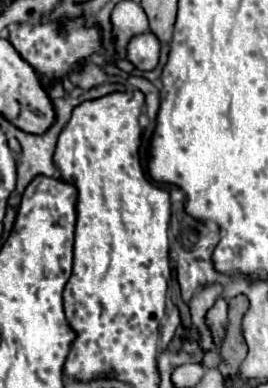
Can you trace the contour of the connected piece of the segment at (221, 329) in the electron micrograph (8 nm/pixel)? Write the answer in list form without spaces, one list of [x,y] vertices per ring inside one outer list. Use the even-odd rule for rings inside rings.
[[[220,298],[218,302],[214,304],[212,314],[208,314],[208,320],[206,320],[207,326],[210,328],[214,342],[220,345],[225,337],[225,324],[228,315],[228,303],[224,298]]]

